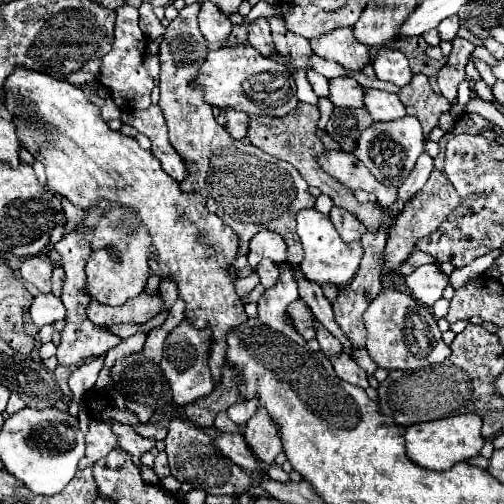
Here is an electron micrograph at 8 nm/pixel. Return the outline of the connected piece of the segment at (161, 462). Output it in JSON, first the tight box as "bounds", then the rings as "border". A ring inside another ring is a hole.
{"bounds":[153,451,169,477],"border":[[[161,451],[157,457],[155,457],[155,467],[153,471],[159,475],[159,477],[165,477],[169,475],[169,463],[167,463],[167,453]]]}

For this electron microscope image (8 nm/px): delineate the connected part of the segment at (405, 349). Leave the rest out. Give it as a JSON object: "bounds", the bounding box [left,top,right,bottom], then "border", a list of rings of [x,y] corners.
{"bounds":[365,289,449,369],"border":[[[381,289],[379,295],[371,301],[365,315],[367,329],[367,351],[371,359],[383,369],[421,369],[433,363],[441,363],[449,357],[449,347],[441,339],[437,319],[433,317],[431,307],[417,303],[411,295],[397,289]]]}

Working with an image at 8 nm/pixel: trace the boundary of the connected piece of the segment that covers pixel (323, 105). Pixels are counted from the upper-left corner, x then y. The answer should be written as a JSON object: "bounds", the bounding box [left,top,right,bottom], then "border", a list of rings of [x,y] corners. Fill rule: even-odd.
{"bounds":[317,97,334,131],"border":[[[319,97],[317,107],[320,112],[320,119],[317,126],[319,129],[326,131],[326,125],[330,119],[331,113],[333,112],[334,105],[329,99]]]}

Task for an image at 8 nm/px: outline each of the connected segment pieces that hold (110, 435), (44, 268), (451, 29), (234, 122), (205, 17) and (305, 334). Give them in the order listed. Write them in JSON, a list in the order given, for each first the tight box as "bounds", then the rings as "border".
[{"bounds":[79,421,119,469],"border":[[[91,421],[85,441],[87,441],[87,449],[85,449],[85,457],[79,461],[79,469],[85,469],[87,465],[97,463],[111,449],[119,447],[119,437],[113,433],[111,425],[101,421]]]},{"bounds":[21,255,55,293],"border":[[[35,255],[29,257],[23,265],[21,265],[21,275],[25,281],[33,283],[39,291],[49,293],[51,291],[51,271],[53,271],[55,263],[43,255]]]},{"bounds":[437,15,459,41],"border":[[[457,15],[447,17],[447,19],[437,27],[439,37],[441,37],[441,39],[449,39],[449,41],[457,35],[457,29],[459,29],[459,17],[457,17]]]},{"bounds":[223,111,249,141],"border":[[[223,111],[227,117],[227,131],[233,139],[245,141],[247,139],[247,129],[249,129],[249,115],[239,113],[239,111]]]},{"bounds":[199,1,231,45],"border":[[[205,1],[199,11],[199,31],[209,45],[219,45],[231,35],[231,21],[219,11],[217,5]]]},{"bounds":[287,299,315,339],"border":[[[297,299],[295,303],[291,303],[287,307],[287,317],[289,317],[289,323],[297,329],[297,333],[303,337],[303,339],[313,339],[315,337],[315,329],[313,329],[313,313],[309,311],[309,307],[305,307],[305,303],[301,303],[301,299]]]}]

